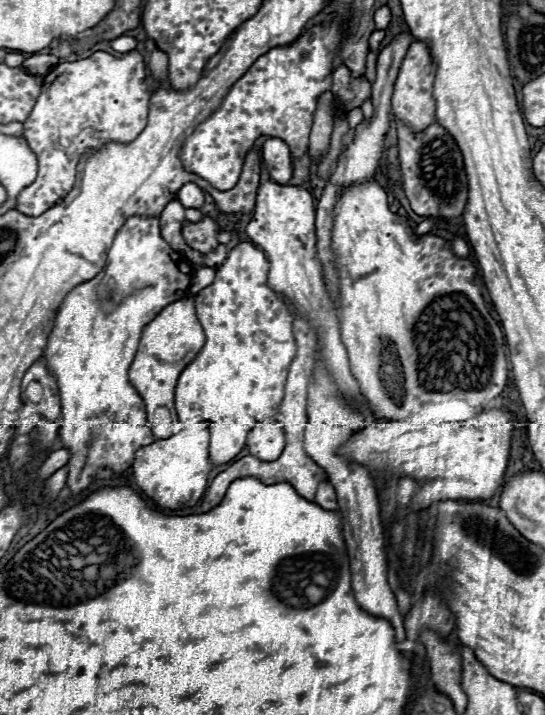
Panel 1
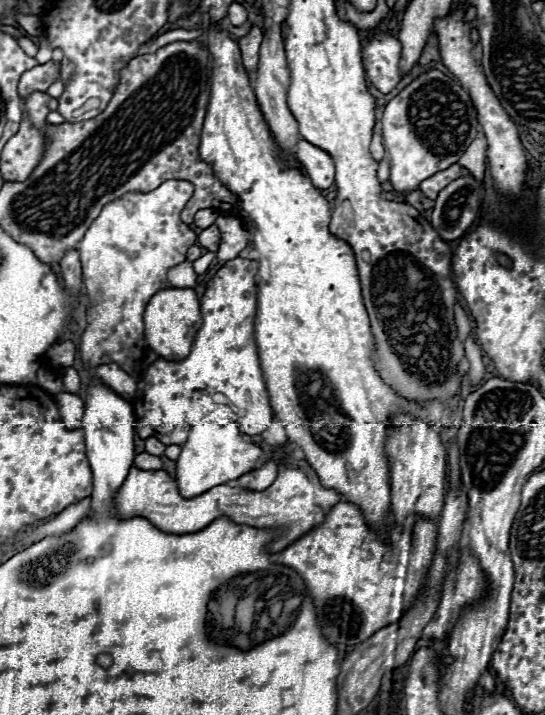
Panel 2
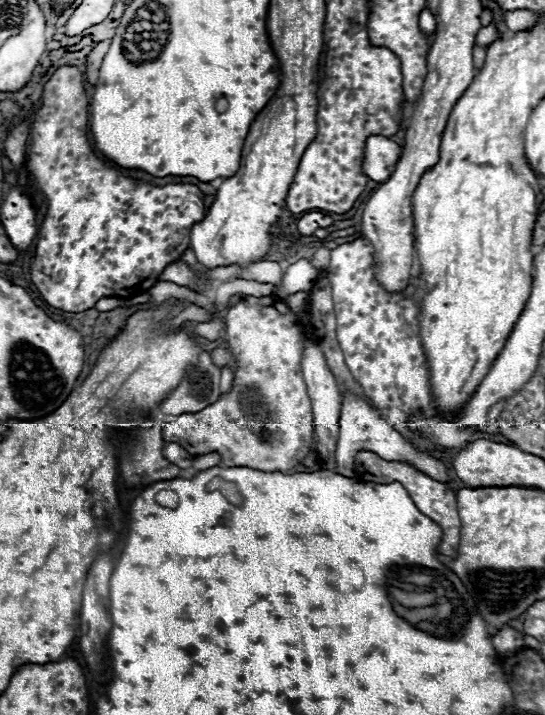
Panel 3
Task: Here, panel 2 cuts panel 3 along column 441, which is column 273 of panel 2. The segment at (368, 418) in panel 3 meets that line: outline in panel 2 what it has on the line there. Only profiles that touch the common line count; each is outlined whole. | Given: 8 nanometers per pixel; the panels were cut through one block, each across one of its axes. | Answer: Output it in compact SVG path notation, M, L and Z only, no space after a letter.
M268 460L260 468L248 472L244 476L240 476L238 480L226 482L226 485L228 484L230 487L242 486L242 488L262 490L262 488L268 488L274 482L274 478L276 478L276 464L272 460Z

